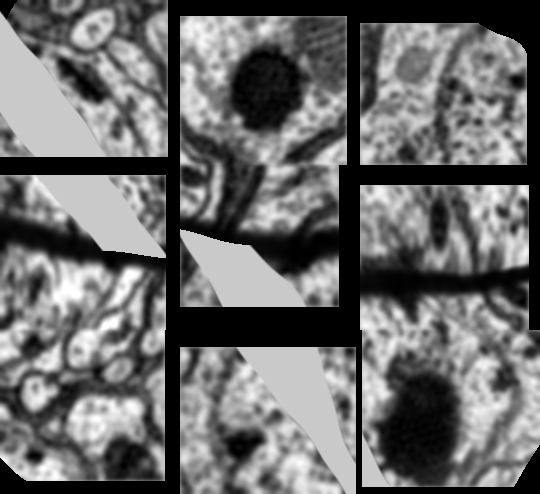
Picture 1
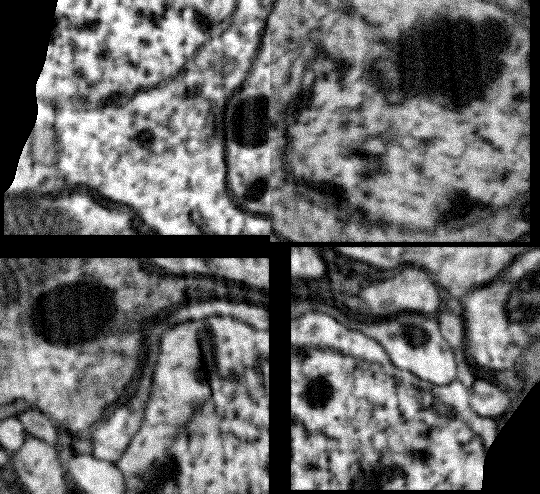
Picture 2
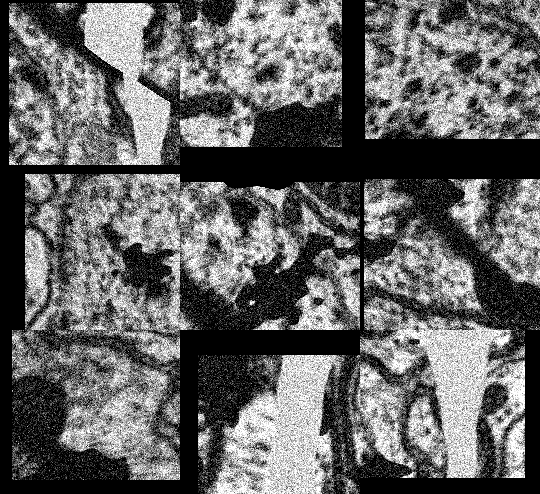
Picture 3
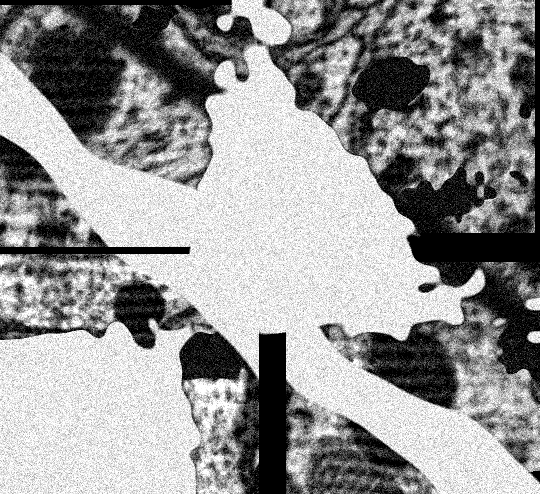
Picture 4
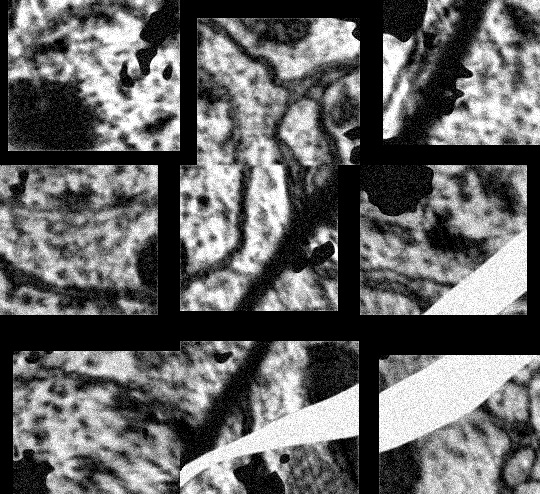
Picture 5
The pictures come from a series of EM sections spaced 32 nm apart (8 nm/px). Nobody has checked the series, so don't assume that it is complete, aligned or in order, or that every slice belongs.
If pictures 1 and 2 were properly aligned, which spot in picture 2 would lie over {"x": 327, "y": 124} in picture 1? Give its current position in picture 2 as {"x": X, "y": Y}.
{"x": 117, "y": 227}

